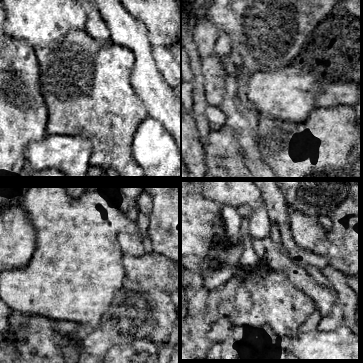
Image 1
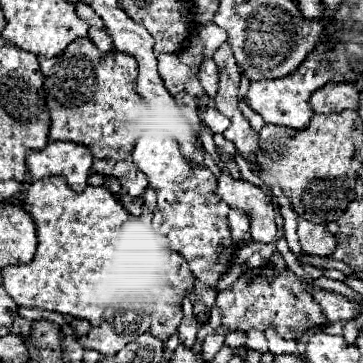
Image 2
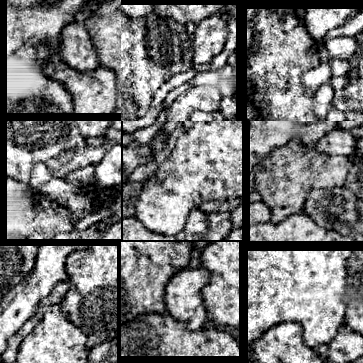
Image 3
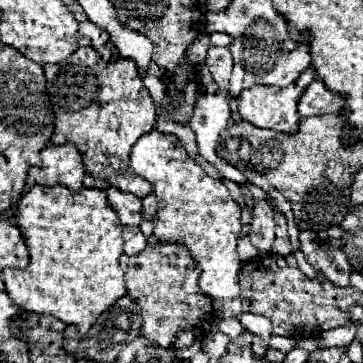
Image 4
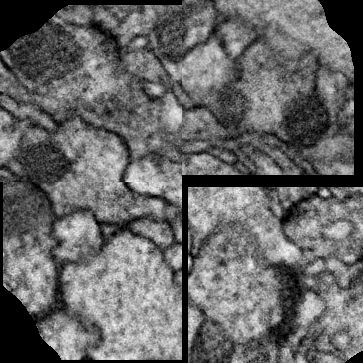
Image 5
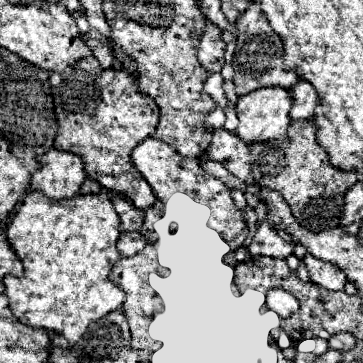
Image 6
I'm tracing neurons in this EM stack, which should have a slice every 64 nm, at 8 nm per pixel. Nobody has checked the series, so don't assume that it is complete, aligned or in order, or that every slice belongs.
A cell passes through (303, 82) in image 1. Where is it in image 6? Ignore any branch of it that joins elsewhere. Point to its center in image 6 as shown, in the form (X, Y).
(265, 115)

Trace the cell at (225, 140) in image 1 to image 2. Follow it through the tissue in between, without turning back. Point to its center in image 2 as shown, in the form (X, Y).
(238, 194)

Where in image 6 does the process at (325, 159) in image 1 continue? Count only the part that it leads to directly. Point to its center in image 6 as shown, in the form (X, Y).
(299, 168)

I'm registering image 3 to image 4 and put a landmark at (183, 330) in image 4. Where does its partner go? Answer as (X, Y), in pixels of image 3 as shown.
(334, 148)

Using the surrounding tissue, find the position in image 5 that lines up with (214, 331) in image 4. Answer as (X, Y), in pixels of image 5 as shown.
(297, 293)

